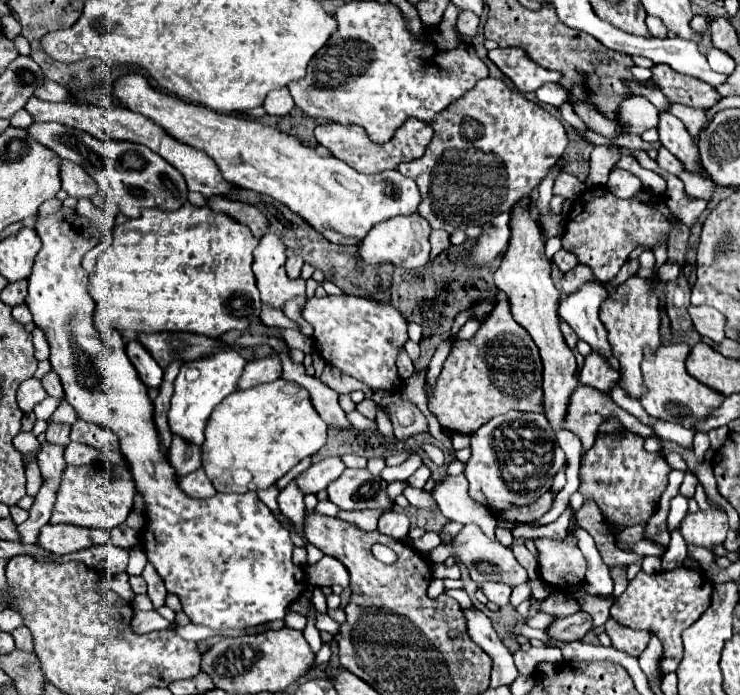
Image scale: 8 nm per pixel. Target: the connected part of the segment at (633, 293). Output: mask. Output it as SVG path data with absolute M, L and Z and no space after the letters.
M632 275L628 281L618 285L618 289L614 289L612 295L600 305L600 321L604 323L608 331L612 353L622 365L620 387L626 389L626 393L632 399L638 399L644 393L644 383L642 383L642 373L640 373L640 363L644 359L644 347L648 345L650 349L656 351L662 345L660 341L660 303L650 283L638 275Z

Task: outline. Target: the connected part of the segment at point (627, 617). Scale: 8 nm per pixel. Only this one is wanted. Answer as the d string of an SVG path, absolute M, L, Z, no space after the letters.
M676 567L672 571L658 571L646 575L640 571L626 587L626 591L614 601L610 609L610 617L625 627L652 631L662 643L662 659L660 671L672 673L676 671L682 659L682 631L696 623L700 615L712 601L714 583L706 579L706 575L696 567Z

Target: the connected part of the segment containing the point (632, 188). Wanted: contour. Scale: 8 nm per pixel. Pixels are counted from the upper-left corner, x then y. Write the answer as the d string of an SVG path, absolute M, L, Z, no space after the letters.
M614 169L608 179L608 191L612 191L620 199L630 199L632 195L638 195L642 191L642 183L636 175L624 171L624 169Z

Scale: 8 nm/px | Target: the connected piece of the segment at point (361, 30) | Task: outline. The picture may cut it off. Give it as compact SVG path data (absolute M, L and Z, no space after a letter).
M350 1L338 7L334 11L334 19L338 23L336 33L312 57L306 77L288 83L294 105L310 117L322 117L342 125L360 125L374 143L388 143L388 139L392 139L396 129L408 117L432 123L432 119L442 109L460 99L480 79L488 77L488 67L476 57L474 47L458 39L456 15L458 9L450 3L440 25L426 29L426 33L422 33L422 39L418 41L406 31L406 21L400 9L392 3L380 5L378 1Z

